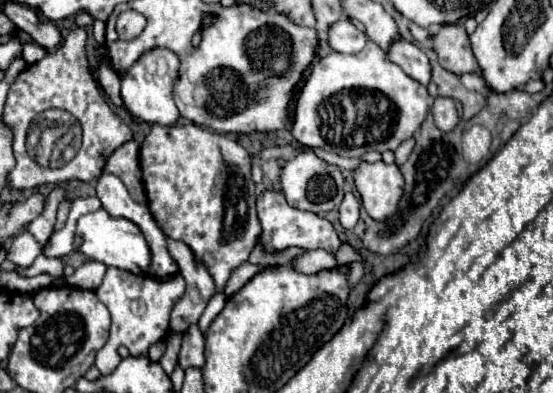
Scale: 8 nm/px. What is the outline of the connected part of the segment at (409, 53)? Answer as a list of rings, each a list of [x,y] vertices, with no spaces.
[[[395,39],[391,41],[389,49],[385,49],[387,59],[395,65],[399,65],[409,77],[413,77],[415,81],[419,81],[421,85],[427,85],[431,79],[431,65],[427,55],[413,43],[403,41],[403,39]]]

